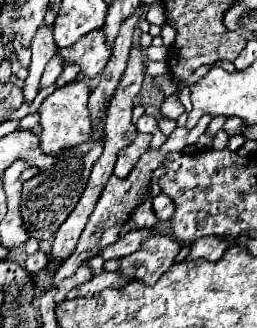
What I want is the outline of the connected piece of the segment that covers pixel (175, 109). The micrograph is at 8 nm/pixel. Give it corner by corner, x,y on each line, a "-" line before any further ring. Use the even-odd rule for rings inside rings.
174,94
174,96
166,98
166,100
164,100
164,104
162,104
162,108
160,108
160,112
162,112
162,116
176,120
176,118
182,114
182,104
180,104
178,96

